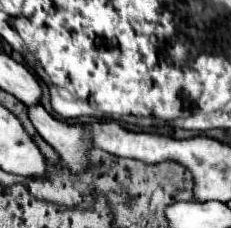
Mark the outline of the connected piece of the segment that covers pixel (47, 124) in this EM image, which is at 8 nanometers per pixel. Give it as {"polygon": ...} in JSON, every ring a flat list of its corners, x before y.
{"polygon":[[40,103,28,107,28,117,36,131,58,151,58,155,74,173,80,173,88,167,86,151,92,147,84,139,84,125,58,121]]}

